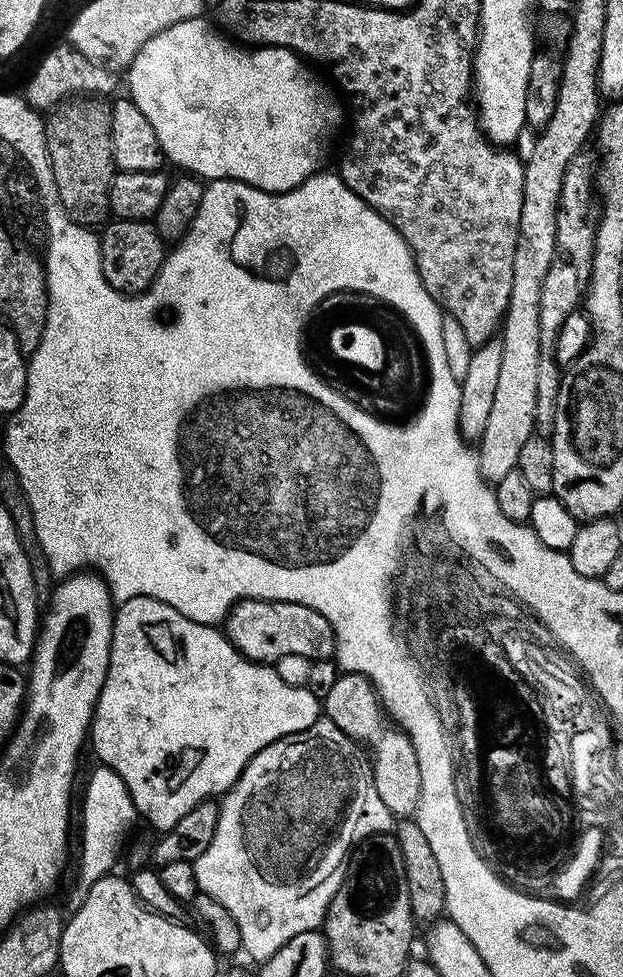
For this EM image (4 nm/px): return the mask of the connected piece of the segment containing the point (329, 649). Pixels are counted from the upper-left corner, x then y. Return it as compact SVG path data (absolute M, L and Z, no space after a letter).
M240 600L229 610L222 631L240 655L258 664L275 665L286 654L302 654L306 659L330 660L336 655L336 635L314 610L298 602L285 600Z

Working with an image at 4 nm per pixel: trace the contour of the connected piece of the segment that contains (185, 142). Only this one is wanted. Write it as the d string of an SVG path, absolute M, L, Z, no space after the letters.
M204 18L195 20L183 20L150 38L140 50L132 63L126 69L128 75L127 95L150 118L150 126L154 126L154 134L158 134L158 142L162 146L165 157L188 174L195 174L197 177L214 180L241 180L251 188L258 188L269 194L289 192L297 188L299 184L305 184L311 176L317 175L321 167L320 159L324 156L324 135L328 132L328 108L324 105L324 92L320 84L307 72L305 61L288 48L265 48L256 46L249 50L239 43L233 42L223 31L217 30L211 23L204 21Z

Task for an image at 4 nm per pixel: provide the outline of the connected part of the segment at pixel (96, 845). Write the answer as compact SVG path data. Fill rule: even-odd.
M96 766L84 784L84 813L81 816L79 813L78 816L80 880L85 889L94 886L94 882L98 882L115 869L112 867L115 866L119 856L121 859L122 849L129 839L128 831L131 830L135 820L138 820L138 813L130 798L130 790L126 790L126 782L118 778L114 770Z

